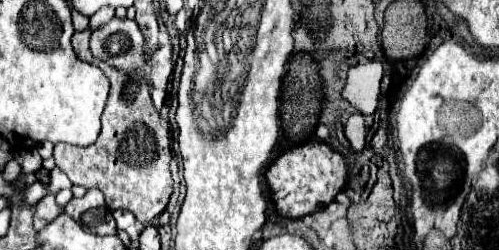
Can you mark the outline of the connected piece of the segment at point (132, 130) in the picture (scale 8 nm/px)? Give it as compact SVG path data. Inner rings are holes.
M91 30L75 32L73 34L73 48L77 56L85 62L91 62L103 70L103 74L111 82L111 92L107 100L107 108L101 118L101 134L93 146L79 148L73 144L55 144L55 164L59 170L67 174L67 178L73 184L79 184L83 188L99 188L105 194L105 202L111 210L129 210L135 214L135 218L143 224L157 218L173 192L173 178L169 172L169 160L171 160L171 136L169 136L169 124L159 116L151 102L149 84L141 72L135 72L129 76L123 70L111 68L105 62L97 60L89 52L89 36ZM137 80L135 98L127 104L123 100L125 86L129 82ZM129 136L129 152L121 152L121 142Z

